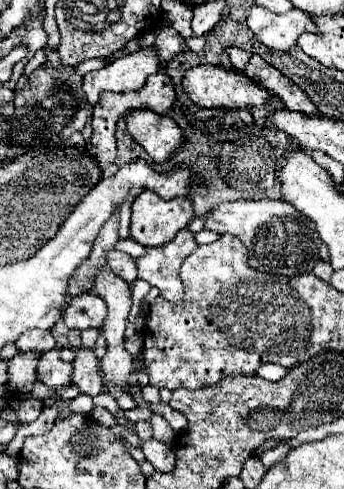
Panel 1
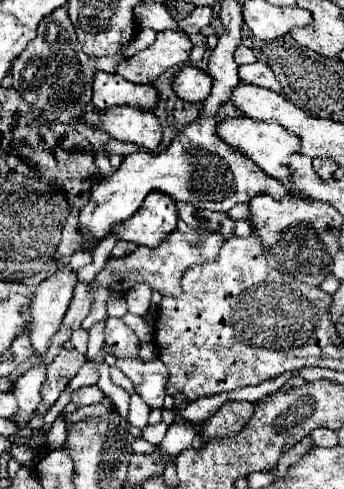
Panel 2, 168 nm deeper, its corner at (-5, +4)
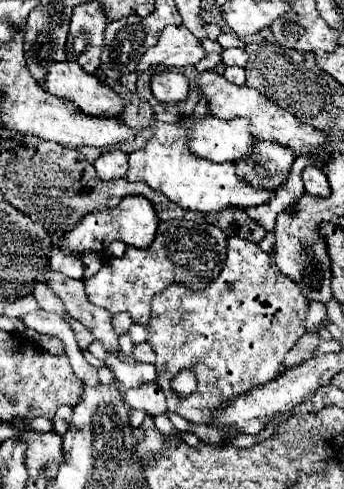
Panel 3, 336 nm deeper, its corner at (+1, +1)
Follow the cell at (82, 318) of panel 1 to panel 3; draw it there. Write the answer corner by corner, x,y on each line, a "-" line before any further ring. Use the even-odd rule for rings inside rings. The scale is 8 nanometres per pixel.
114,353
106,355
104,365
114,373
114,379
124,387
124,389
134,389
136,385
144,383
156,383
158,375
154,365
146,363
136,363
132,357
116,357

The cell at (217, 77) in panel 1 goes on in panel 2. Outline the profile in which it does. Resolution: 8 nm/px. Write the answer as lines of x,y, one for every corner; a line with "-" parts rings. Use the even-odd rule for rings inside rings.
194,66
182,68
172,84
176,94
188,102
204,102
206,94
210,94
210,76

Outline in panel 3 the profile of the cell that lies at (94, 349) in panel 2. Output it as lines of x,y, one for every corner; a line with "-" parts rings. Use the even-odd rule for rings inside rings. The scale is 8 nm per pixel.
64,315
64,321
66,321
66,323
70,325
70,329
74,331
78,345
80,345
82,349
88,349
88,345
92,343
92,333
88,333
88,329
86,329
84,325
80,325
78,321
74,321
74,319
68,317
68,315

